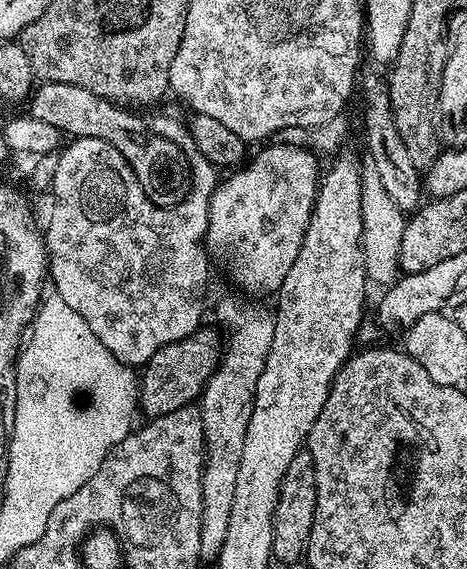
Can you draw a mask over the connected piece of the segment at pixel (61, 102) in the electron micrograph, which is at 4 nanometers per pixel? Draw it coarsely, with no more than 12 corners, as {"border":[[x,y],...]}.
{"border":[[35,85],[27,115],[114,146],[146,198],[192,185],[182,149],[135,111],[82,86]]}

